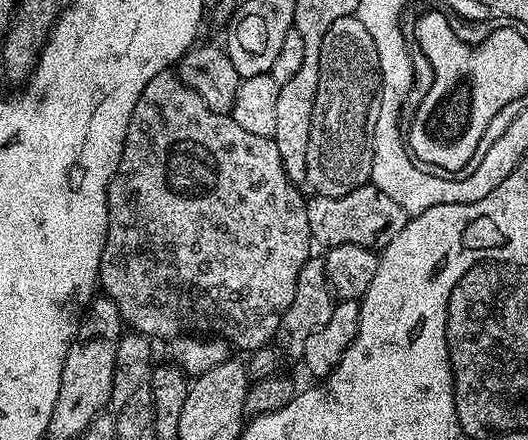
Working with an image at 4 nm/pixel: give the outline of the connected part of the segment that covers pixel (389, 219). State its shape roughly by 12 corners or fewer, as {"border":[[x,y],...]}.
{"border":[[376,184],[312,195],[309,230],[324,249],[381,250],[409,214]]}

